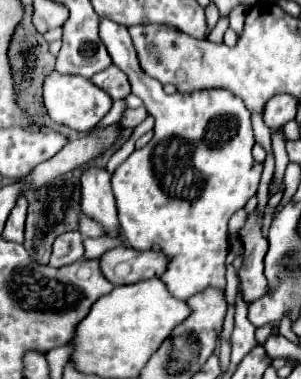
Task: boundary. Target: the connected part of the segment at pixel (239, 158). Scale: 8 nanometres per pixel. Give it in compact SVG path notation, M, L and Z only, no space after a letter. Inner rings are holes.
M100 19L100 39L106 45L106 51L112 57L112 63L128 75L132 85L132 93L144 101L148 113L156 119L154 137L144 147L134 151L112 175L112 191L116 197L120 227L130 247L134 249L150 249L158 245L160 251L168 257L166 271L160 275L172 297L186 301L188 297L214 287L224 291L226 289L226 267L224 259L228 255L228 219L232 213L242 209L246 201L256 195L262 163L252 159L254 135L250 113L240 101L240 97L228 91L200 91L200 93L174 93L166 95L160 81L142 73L136 51L132 49L130 33L124 25Z

